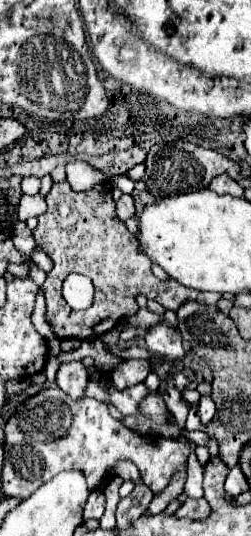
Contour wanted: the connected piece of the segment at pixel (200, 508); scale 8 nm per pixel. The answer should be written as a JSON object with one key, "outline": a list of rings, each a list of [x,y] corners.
{"outline":[[[201,497],[201,499],[187,499],[173,513],[173,517],[177,517],[177,519],[183,519],[183,517],[187,517],[187,519],[205,519],[209,513],[211,513],[211,507],[209,507],[207,499]]]}

